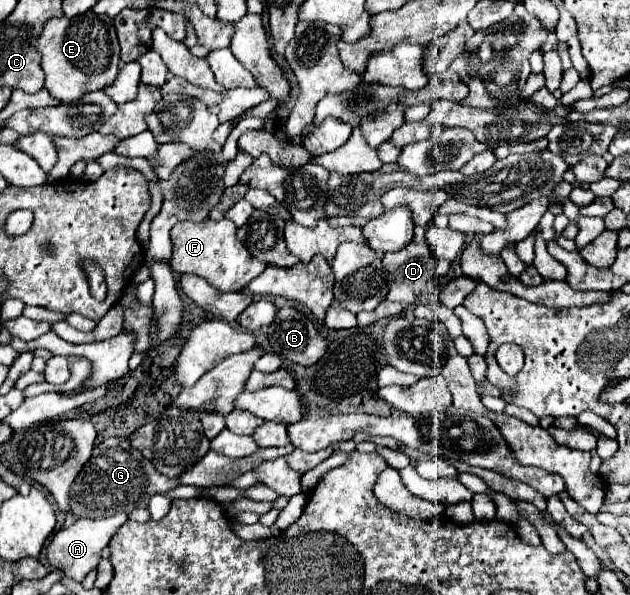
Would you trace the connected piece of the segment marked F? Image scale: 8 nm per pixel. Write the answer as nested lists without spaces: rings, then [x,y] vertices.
[[[210,218],[202,222],[182,222],[172,228],[172,244],[174,254],[170,266],[178,274],[198,274],[208,284],[216,286],[222,292],[230,290],[244,290],[264,268],[266,264],[252,258],[246,246],[236,238],[234,222],[222,218],[214,222]]]

